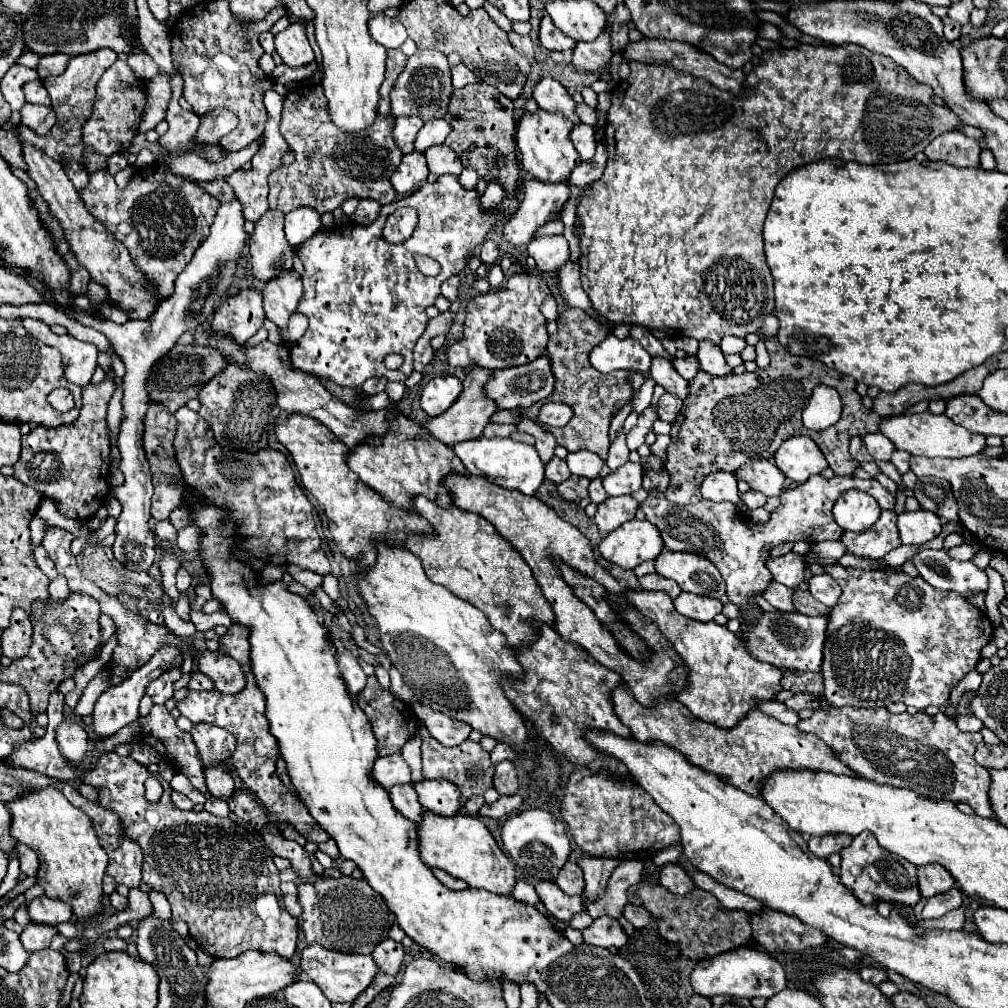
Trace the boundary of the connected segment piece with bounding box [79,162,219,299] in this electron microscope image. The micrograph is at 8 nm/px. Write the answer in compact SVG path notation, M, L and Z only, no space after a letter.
M163 162L137 170L123 190L117 188L113 176L107 173L107 170L95 172L89 184L79 190L79 196L85 208L125 244L133 264L155 285L157 296L167 299L174 292L178 275L207 238L219 202L187 178L171 174Z

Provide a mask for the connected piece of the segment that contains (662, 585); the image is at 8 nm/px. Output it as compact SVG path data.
M647 574L647 576L641 576L639 578L639 584L643 590L661 590L661 592L667 592L673 600L681 594L681 588L673 582L673 580L667 580L659 574Z

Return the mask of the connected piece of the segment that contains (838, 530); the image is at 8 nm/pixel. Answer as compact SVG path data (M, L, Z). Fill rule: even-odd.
M649 470L643 474L643 488L647 490L647 500L639 504L643 514L655 528L659 530L665 548L667 550L683 550L683 552L695 552L703 554L707 560L711 560L723 580L727 582L727 596L731 602L735 602L741 610L743 608L755 608L755 612L761 612L759 606L749 604L749 596L763 594L763 588L771 582L771 572L765 568L765 560L769 558L769 548L773 548L779 542L806 541L817 544L823 540L839 540L843 534L843 528L835 522L831 508L835 500L841 496L841 492L847 492L851 488L871 492L871 496L879 502L881 510L893 510L895 496L887 492L877 480L859 480L859 478L831 478L825 480L819 474L809 476L805 484L799 484L797 488L785 490L781 494L781 504L771 512L771 518L765 524L753 524L745 514L737 510L731 502L707 502L701 500L697 504L677 506L665 498L665 490L669 486L669 472L663 470Z

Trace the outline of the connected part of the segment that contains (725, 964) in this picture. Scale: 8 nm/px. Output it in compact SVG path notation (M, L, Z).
M741 948L741 950L731 950L725 954L719 954L717 960L711 960L709 966L703 968L703 960L695 966L695 970L691 972L691 986L693 992L705 998L713 998L713 996L743 996L743 998L771 998L773 994L777 994L779 990L783 990L787 986L785 980L785 970L781 968L781 964L771 958L765 952L757 952L751 948Z

